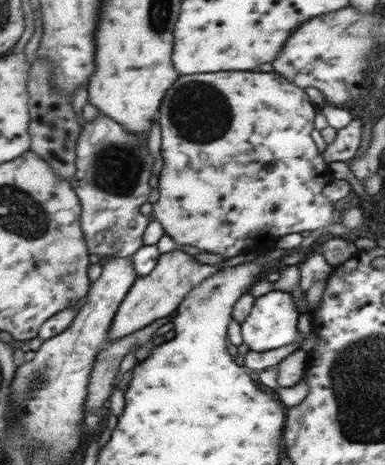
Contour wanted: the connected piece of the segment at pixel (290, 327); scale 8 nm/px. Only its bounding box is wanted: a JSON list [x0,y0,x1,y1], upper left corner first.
[240,290,300,352]

